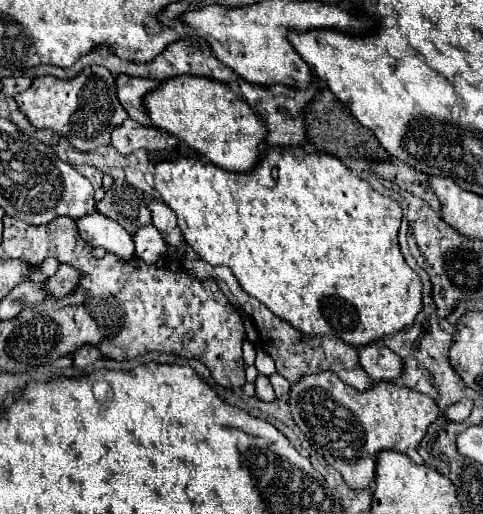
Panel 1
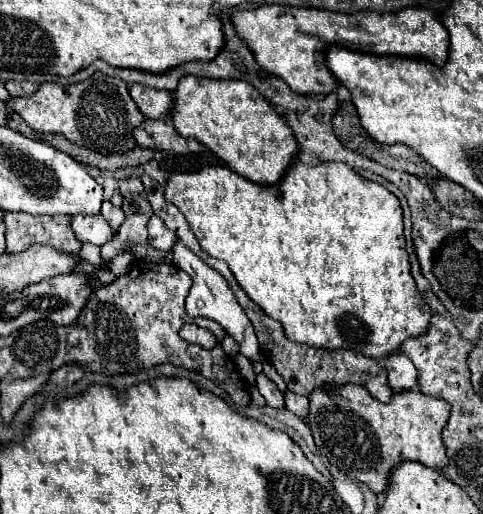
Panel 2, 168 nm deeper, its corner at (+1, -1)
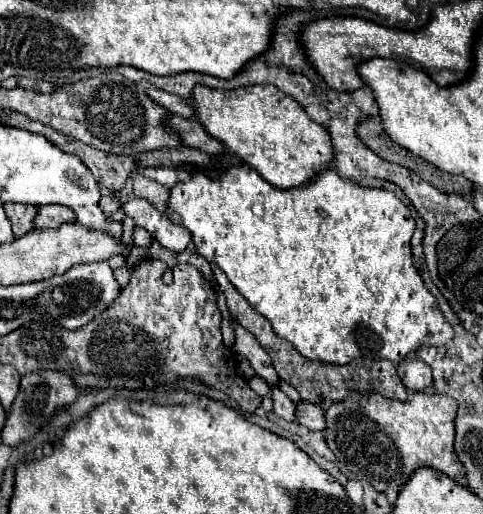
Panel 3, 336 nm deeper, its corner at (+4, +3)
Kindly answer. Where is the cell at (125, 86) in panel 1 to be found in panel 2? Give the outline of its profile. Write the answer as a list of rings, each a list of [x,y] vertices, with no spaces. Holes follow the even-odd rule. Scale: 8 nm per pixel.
[[[131,85],[129,93],[137,103],[139,111],[147,119],[167,119],[167,113],[173,105],[173,97],[169,91],[159,91],[143,85]]]

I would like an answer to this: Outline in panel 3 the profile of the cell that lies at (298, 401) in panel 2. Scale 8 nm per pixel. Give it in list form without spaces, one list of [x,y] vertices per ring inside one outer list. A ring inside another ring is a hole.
[[[308,401],[300,403],[298,405],[298,421],[308,427],[308,429],[326,429],[326,417],[324,417],[324,411]]]

